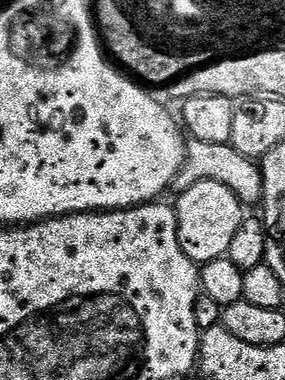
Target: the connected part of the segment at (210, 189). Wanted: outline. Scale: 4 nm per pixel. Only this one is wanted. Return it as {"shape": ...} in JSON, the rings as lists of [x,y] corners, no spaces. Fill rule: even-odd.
{"shape":[[[199,180],[183,190],[180,201],[174,204],[182,250],[198,266],[225,259],[234,236],[246,219],[240,199],[229,188],[213,180]]]}

